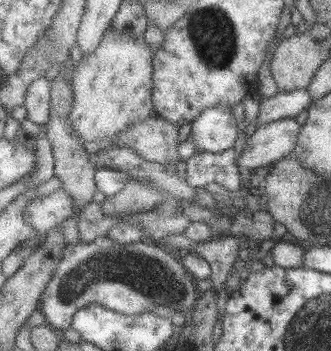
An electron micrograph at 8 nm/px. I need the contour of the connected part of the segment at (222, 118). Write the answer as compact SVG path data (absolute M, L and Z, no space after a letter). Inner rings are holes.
M217 104L204 110L192 122L191 136L196 146L211 153L223 153L234 147L240 122L233 117L233 107Z

